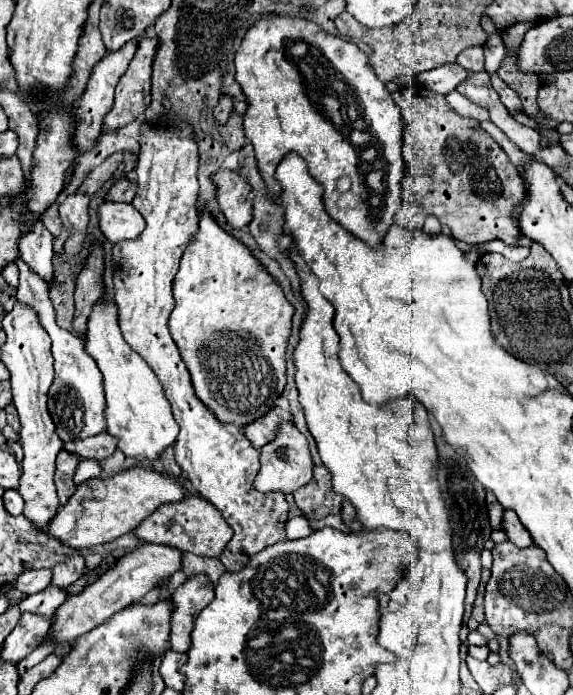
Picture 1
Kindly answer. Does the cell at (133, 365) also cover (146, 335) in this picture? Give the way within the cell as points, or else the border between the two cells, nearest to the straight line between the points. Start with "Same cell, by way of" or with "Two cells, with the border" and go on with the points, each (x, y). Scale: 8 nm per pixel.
Two cells, with the border (115, 304), (118, 307), (118, 323), (123, 333), (123, 338), (155, 373), (171, 405)

